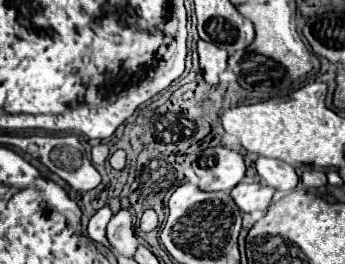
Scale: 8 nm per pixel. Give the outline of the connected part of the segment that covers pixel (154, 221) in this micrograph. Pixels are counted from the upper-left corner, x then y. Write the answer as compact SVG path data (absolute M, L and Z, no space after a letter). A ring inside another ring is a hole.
M146 210L144 214L142 214L142 218L140 218L140 230L142 232L150 232L150 230L154 230L158 226L158 216L156 216L156 212L154 210Z

